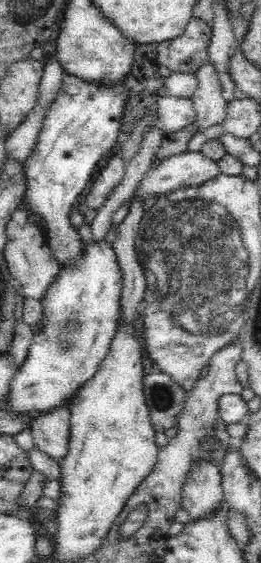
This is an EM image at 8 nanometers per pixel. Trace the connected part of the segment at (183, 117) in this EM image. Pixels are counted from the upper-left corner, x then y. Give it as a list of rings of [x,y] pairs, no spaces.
[[[167,94],[156,102],[157,122],[163,133],[172,134],[186,128],[195,121],[195,110],[191,99]]]

